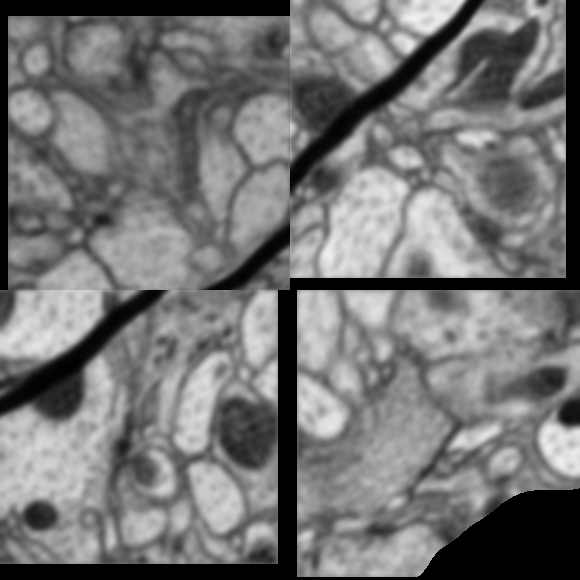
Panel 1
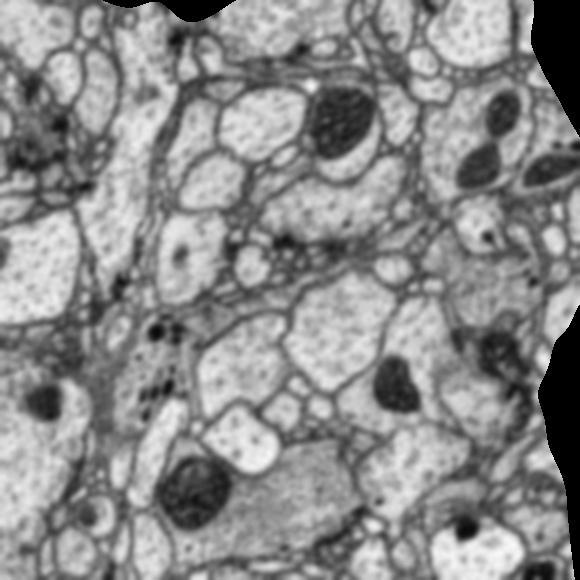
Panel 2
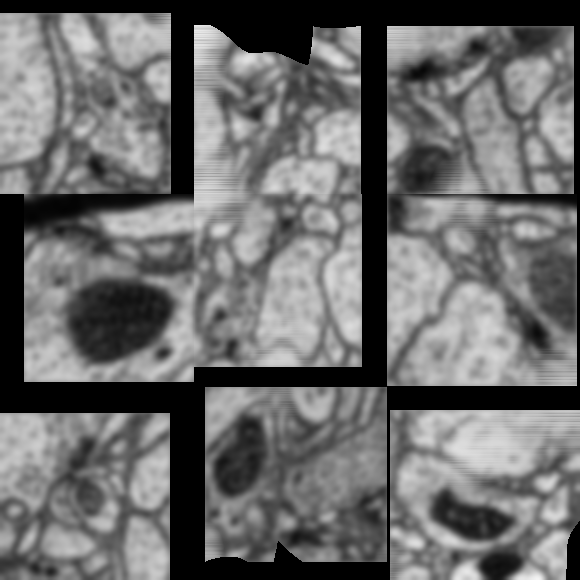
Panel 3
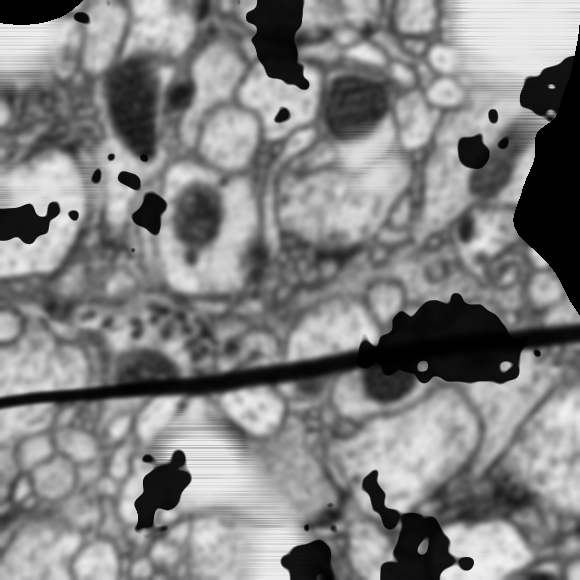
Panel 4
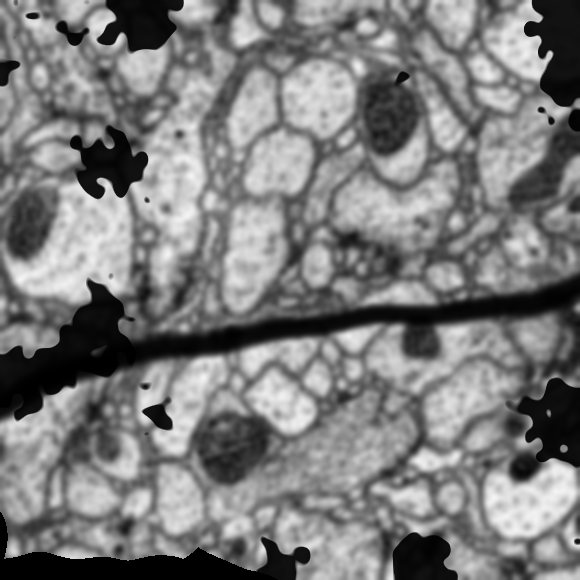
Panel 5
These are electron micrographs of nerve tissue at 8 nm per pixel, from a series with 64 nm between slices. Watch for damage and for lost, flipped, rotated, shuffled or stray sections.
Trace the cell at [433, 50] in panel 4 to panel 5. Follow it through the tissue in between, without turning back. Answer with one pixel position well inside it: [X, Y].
[484, 70]

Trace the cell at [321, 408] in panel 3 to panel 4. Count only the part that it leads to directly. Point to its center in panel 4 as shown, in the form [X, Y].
[259, 407]

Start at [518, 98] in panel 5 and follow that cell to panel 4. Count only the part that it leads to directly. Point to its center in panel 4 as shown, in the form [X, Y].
[443, 91]

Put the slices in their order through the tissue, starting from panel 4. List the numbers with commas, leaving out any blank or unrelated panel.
4, 2, 5, 1, 3

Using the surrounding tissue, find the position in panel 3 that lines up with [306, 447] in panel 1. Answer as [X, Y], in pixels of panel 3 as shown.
[293, 419]

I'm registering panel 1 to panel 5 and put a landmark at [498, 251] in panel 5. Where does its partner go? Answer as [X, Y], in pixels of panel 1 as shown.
[454, 142]

